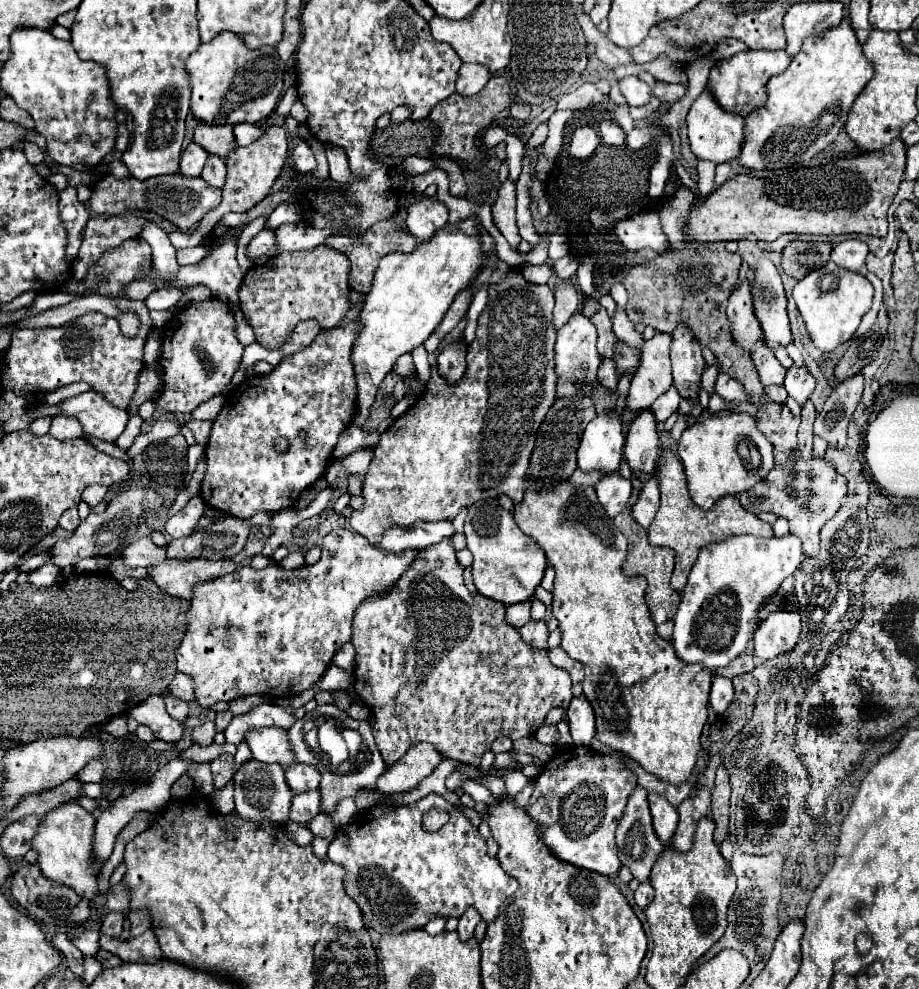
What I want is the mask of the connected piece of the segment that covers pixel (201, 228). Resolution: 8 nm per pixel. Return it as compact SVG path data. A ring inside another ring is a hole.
M270 127L266 131L266 135L260 137L258 141L254 141L252 145L238 147L226 161L228 177L226 177L226 185L222 189L222 203L220 203L220 207L216 207L216 211L210 211L192 233L190 231L186 231L186 233L184 231L168 233L170 243L174 245L174 249L196 247L202 239L208 237L208 233L212 231L214 223L220 221L226 213L230 213L230 211L242 213L242 211L252 209L256 203L260 203L272 191L272 185L274 185L276 177L282 173L282 169L286 165L286 159L288 159L288 137L286 137L286 131L282 127Z

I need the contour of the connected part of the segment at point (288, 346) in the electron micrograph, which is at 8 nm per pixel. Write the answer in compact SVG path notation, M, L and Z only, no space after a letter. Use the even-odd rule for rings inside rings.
M304 321L304 323L298 323L298 327L296 327L296 331L290 335L290 339L288 339L288 343L284 343L284 353L286 355L292 355L292 353L296 353L296 351L300 351L300 349L304 349L304 347L308 347L314 339L316 339L316 335L320 333L320 325L316 323L316 321Z

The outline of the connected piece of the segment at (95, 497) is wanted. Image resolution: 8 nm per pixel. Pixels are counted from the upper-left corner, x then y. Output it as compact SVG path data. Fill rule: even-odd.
M90 485L90 487L82 493L82 499L84 499L90 507L96 507L98 503L104 501L106 491L108 491L108 487L104 487L104 485Z

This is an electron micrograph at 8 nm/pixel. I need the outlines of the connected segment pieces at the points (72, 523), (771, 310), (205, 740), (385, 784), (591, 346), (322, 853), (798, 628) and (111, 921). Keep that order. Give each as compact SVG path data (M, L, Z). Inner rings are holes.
M76 507L68 509L59 519L59 526L62 527L62 529L66 529L66 531L70 531L70 533L72 533L78 525L80 525L80 517L78 517L78 509L76 509Z
M764 257L758 261L750 293L756 319L764 333L764 343L770 349L788 347L792 341L792 333L786 313L786 293L780 273L770 259Z
M206 721L200 727L194 727L194 731L192 731L192 743L200 745L200 747L206 747L206 745L210 745L214 741L214 735L216 735L214 723Z
M418 743L412 747L400 763L386 769L384 775L378 779L378 791L392 795L392 793L408 793L418 787L418 783L428 777L442 761L442 753L438 753L430 743Z
M582 313L572 315L568 325L558 331L558 339L554 345L554 361L556 361L556 397L590 397L596 385L596 371L602 363L596 351L596 327Z
M314 835L312 837L312 851L314 851L314 855L316 857L326 857L326 851L328 851L328 845L330 845L330 841L328 839L324 839L324 837L320 837L320 835Z
M796 611L772 613L754 633L754 655L760 661L776 659L778 655L796 649L802 635L802 617Z
M108 913L106 919L102 921L102 933L108 937L120 937L122 933L122 923L124 923L124 913Z

